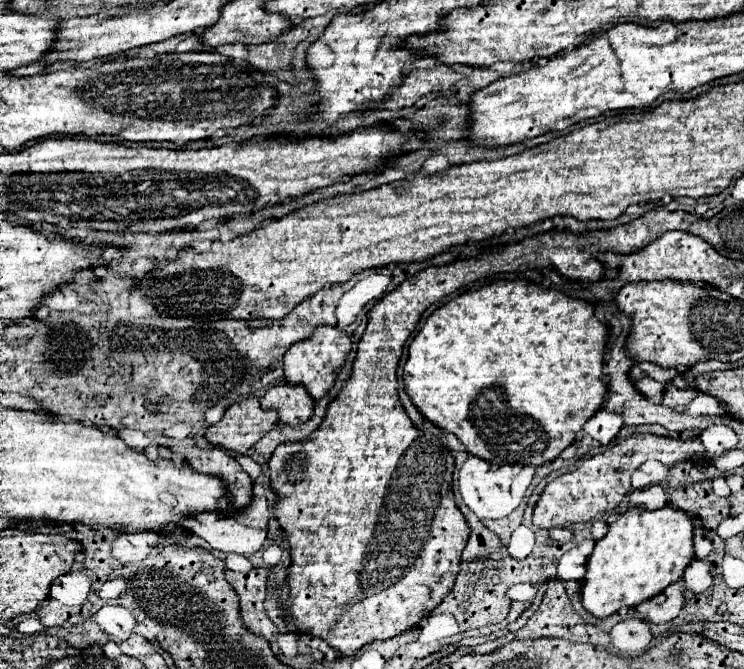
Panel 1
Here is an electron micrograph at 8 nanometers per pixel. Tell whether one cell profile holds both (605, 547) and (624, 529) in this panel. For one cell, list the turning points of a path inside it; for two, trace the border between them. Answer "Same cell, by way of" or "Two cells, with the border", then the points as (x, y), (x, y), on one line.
Same cell, by way of (613, 535)

